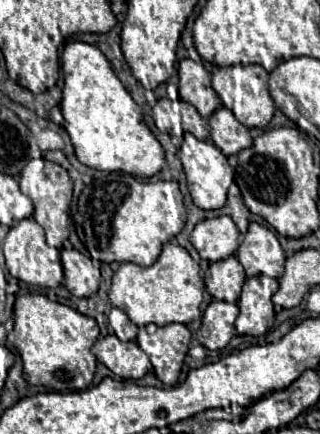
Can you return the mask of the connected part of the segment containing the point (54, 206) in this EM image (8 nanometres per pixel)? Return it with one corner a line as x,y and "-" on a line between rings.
45,158
29,160
21,172
19,186
21,186
21,192
33,200
35,212
31,218
43,226
43,230
47,234
47,244
61,248
61,244
69,238
72,229
69,205
71,196
73,196
73,182
71,182
67,170

